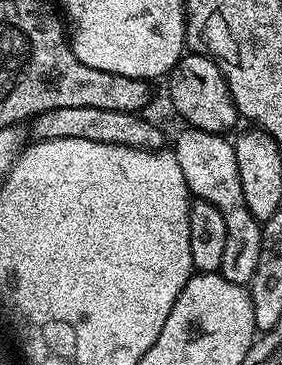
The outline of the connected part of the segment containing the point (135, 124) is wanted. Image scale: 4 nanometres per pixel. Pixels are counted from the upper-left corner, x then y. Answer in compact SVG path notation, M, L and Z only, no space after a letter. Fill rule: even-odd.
M53 108L30 119L30 137L36 142L45 140L93 140L101 144L128 146L134 150L162 150L163 130L154 126L142 113L113 112L109 108Z

